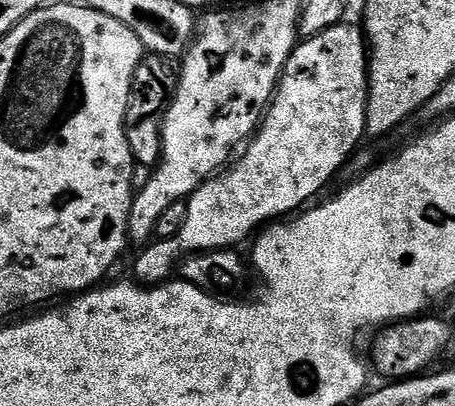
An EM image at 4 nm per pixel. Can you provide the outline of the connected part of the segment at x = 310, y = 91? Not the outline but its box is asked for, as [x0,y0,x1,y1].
[132,23,369,287]

